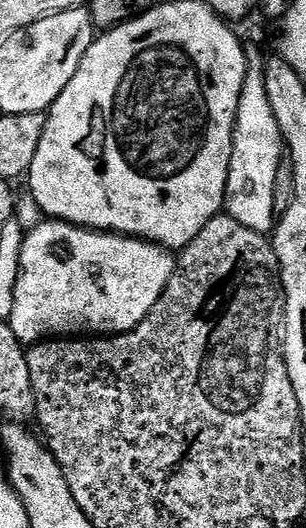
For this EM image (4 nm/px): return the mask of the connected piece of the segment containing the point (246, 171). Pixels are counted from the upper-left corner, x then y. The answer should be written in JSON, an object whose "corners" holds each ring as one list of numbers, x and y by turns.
{"corners":[[247,85,239,97,239,133,233,137,233,152,229,166,229,180,225,190,224,210,239,225,247,225,247,229,255,229,260,235,268,236,275,227,273,214,273,190,275,189,275,173,279,173,279,161,283,158,283,140,281,131,275,121,275,113,265,100,264,90,257,89,253,95,253,87]]}

